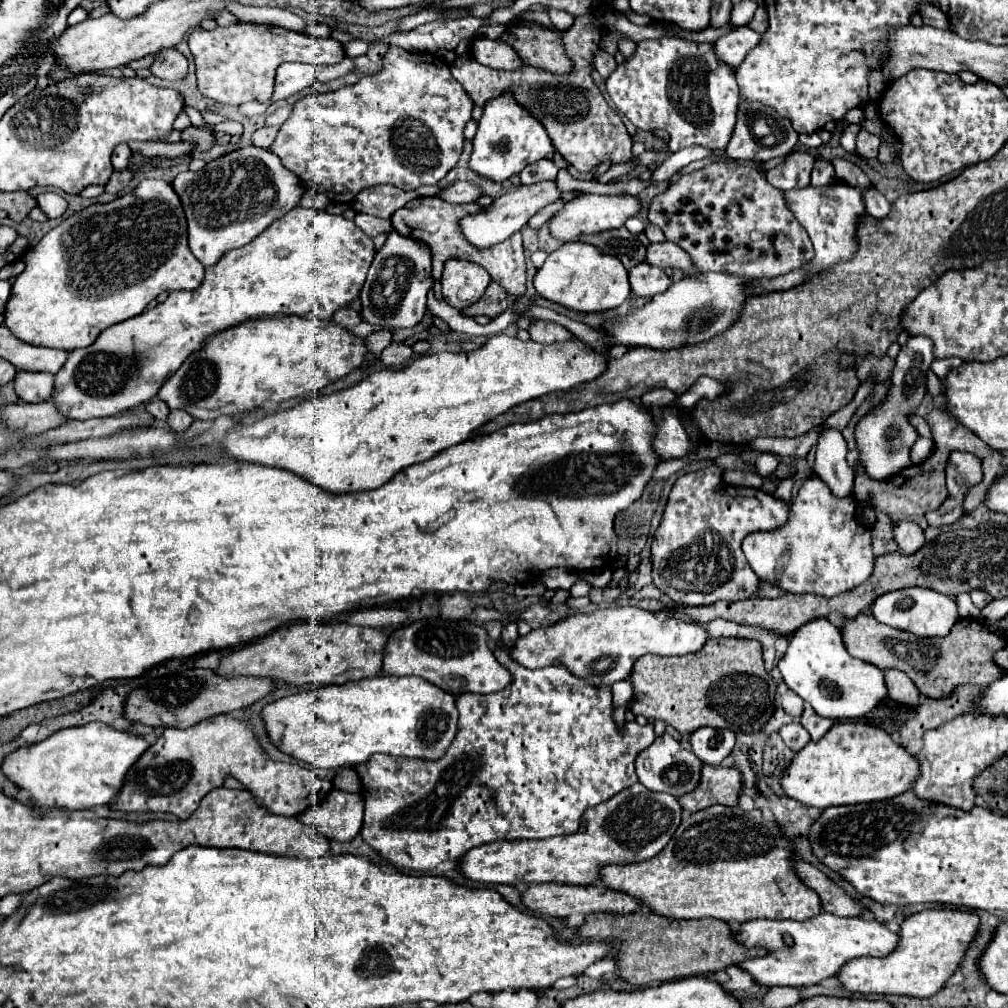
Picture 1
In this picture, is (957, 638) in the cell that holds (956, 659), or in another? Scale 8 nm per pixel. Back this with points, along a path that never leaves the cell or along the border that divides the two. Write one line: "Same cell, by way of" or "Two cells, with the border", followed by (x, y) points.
Same cell, by way of (953, 649)

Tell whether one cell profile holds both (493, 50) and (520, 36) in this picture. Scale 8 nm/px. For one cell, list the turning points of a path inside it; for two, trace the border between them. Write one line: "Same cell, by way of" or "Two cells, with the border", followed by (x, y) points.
Two cells, with the border (500, 40), (510, 43), (516, 50), (518, 50), (519, 55), (526, 61), (526, 64)

